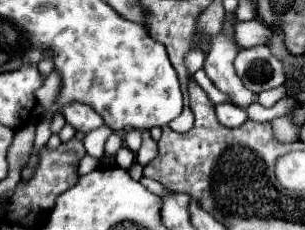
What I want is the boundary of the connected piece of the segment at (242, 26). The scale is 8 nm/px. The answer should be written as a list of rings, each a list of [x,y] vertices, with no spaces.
[[[235,21],[233,23],[233,41],[237,43],[239,49],[245,47],[255,47],[255,45],[265,45],[269,39],[271,31],[265,27],[263,21]]]

